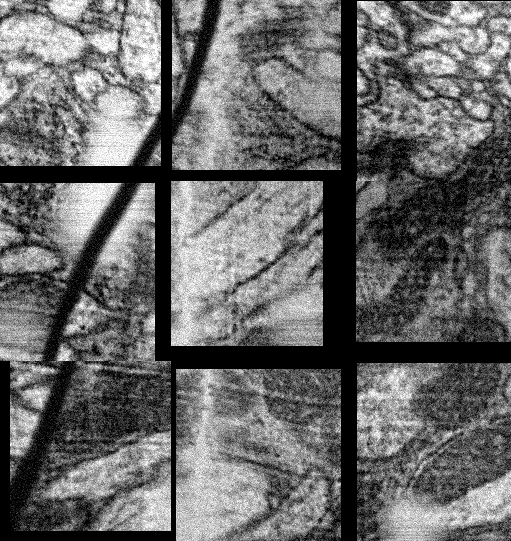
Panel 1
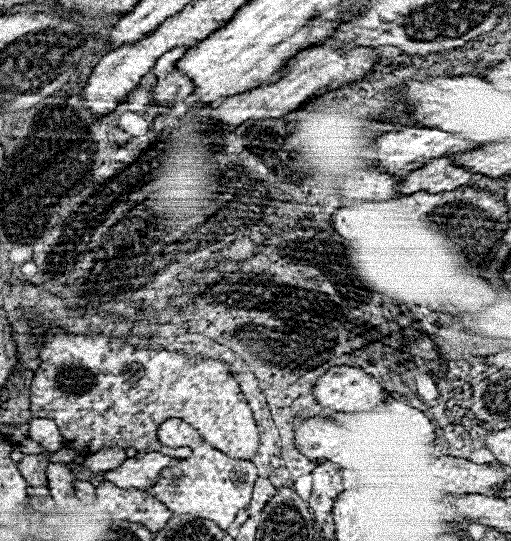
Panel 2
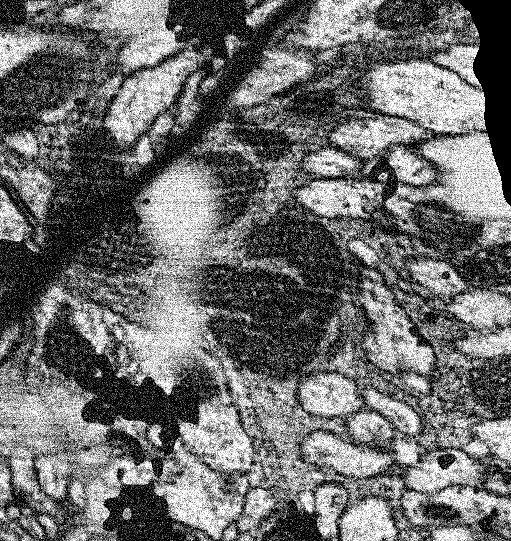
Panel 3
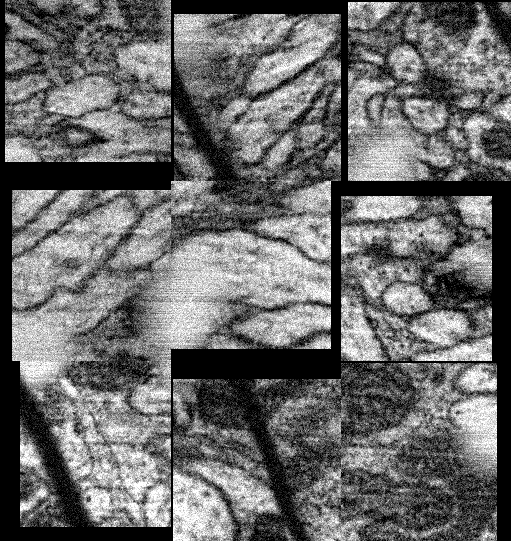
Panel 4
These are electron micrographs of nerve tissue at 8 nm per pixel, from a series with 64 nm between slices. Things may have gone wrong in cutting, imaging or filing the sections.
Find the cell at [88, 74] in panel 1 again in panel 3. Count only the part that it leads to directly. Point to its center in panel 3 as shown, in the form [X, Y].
[403, 418]

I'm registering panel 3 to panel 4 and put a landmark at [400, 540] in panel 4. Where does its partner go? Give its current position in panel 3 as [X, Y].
[247, 327]

